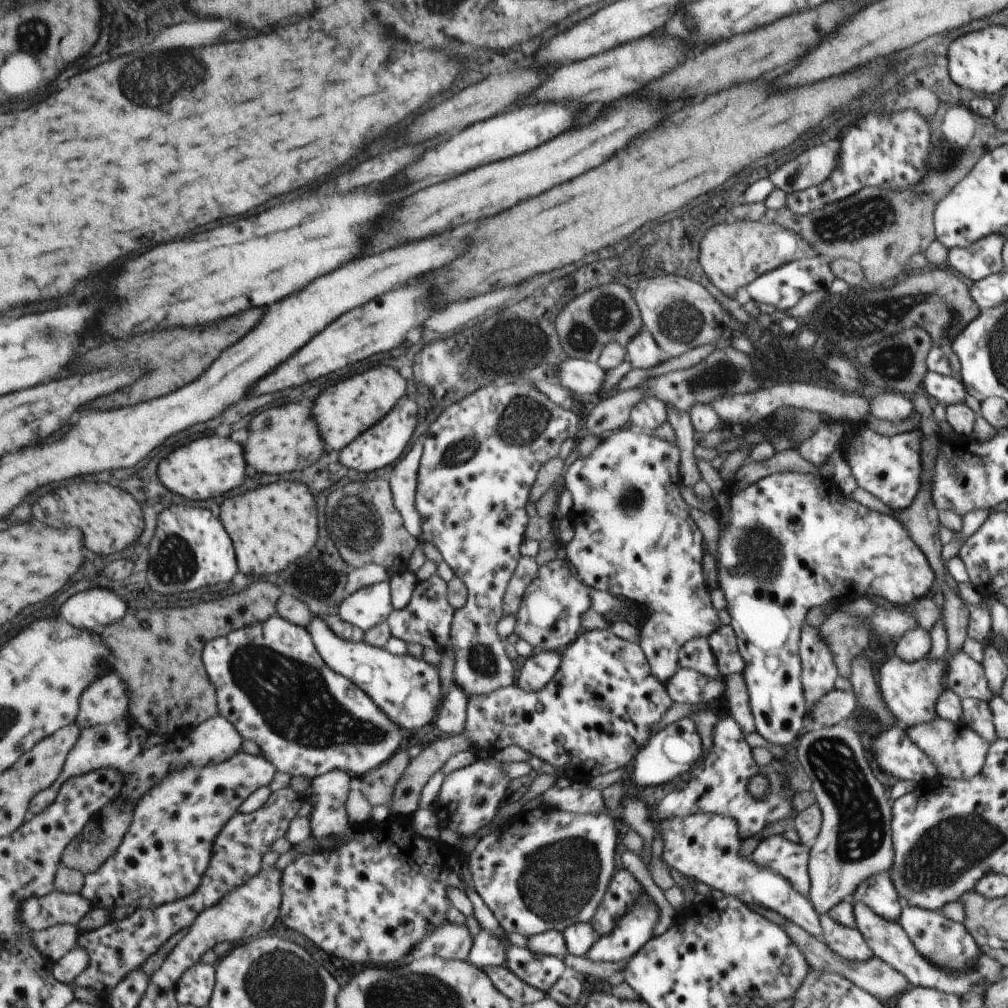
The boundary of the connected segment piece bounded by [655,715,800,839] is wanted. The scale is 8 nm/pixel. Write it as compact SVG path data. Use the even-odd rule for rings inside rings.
M728 715L721 716L714 726L714 730L712 731L711 751L708 751L704 758L699 758L688 771L689 779L685 788L671 791L659 800L659 804L657 804L657 808L655 808L657 820L662 821L665 820L665 818L669 818L669 816L691 816L696 812L718 814L719 816L733 818L733 820L737 822L737 834L739 834L739 838L746 839L755 834L760 834L768 824L778 820L785 819L791 825L792 820L799 814L799 812L793 810L791 800L794 794L800 792L791 790L789 784L787 784L787 788L783 786L783 782L788 782L788 780L786 778L787 774L785 768L783 768L783 764L781 764L781 759L779 759L778 756L774 756L769 764L758 766L751 756L750 746L745 742L737 723ZM757 774L761 774L761 776L765 776L765 778L769 780L769 788L767 788L767 792L765 792L765 796L763 796L761 800L755 800L755 798L747 792L747 782L749 782L749 778L757 776Z

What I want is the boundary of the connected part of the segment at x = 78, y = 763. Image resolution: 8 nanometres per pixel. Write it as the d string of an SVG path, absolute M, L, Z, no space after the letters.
M221 714L207 720L207 722L189 731L186 735L181 736L179 734L179 736L175 735L170 739L164 739L163 744L161 744L161 741L156 741L146 736L142 726L131 716L125 718L125 720L119 720L119 722L113 721L111 724L93 726L89 730L81 731L81 738L69 753L60 778L33 798L29 815L37 816L44 809L49 808L59 796L62 784L67 783L69 779L85 776L91 771L102 768L114 768L125 775L125 784L123 784L123 790L121 790L118 798L120 802L131 802L131 806L137 808L137 802L149 790L153 790L157 784L161 784L165 777L169 776L171 772L175 772L177 768L189 766L189 764L205 768L209 764L227 762L235 754L241 752L243 739L237 727Z

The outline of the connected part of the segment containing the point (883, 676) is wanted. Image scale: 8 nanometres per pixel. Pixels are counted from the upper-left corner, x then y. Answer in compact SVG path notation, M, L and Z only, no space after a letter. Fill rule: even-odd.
M934 653L917 662L903 662L897 656L891 656L878 670L878 688L884 704L896 722L904 728L915 724L927 724L937 718L935 702L939 693L946 689L943 675L946 671L946 662Z

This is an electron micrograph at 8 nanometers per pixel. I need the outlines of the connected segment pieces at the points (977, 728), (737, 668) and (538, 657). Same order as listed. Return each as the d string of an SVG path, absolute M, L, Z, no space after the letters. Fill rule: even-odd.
M962 698L961 719L977 736L981 736L985 742L991 744L997 736L995 734L990 706L983 700Z
M721 625L721 628L716 628L706 638L706 641L711 649L713 658L715 658L717 672L723 678L728 674L742 672L743 660L737 652L735 635L730 625Z
M556 651L533 652L527 657L520 670L517 685L525 692L540 691L556 674L561 666L561 653Z

